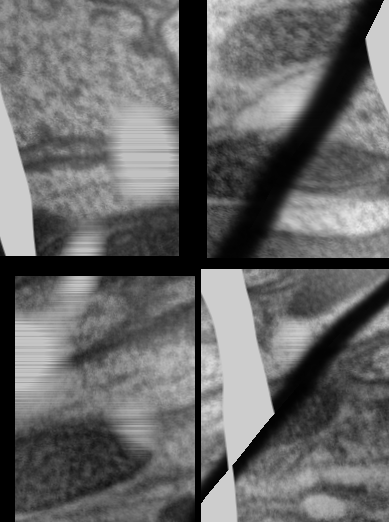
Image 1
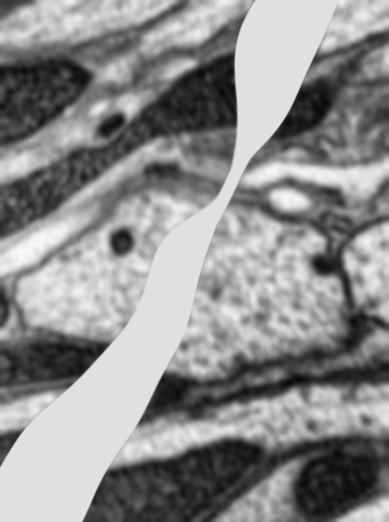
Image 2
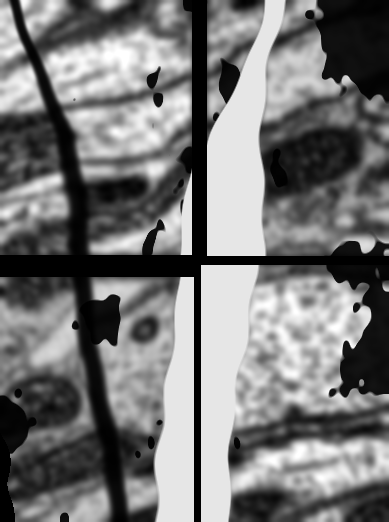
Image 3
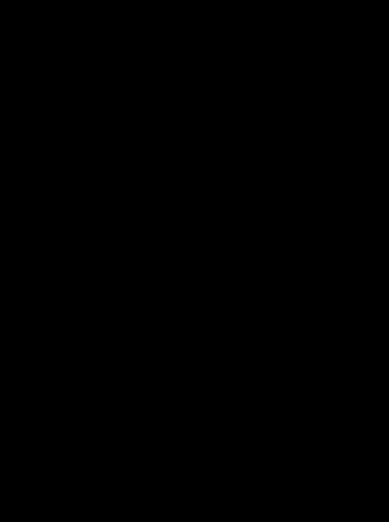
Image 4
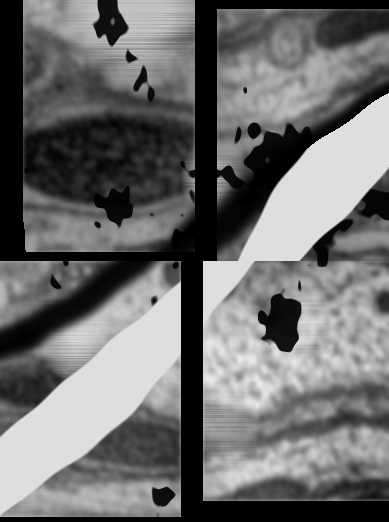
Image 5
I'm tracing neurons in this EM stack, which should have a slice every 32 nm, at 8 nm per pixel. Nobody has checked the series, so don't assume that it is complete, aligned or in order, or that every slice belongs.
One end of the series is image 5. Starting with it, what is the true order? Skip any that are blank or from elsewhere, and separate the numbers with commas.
5, 2, 1, 3

